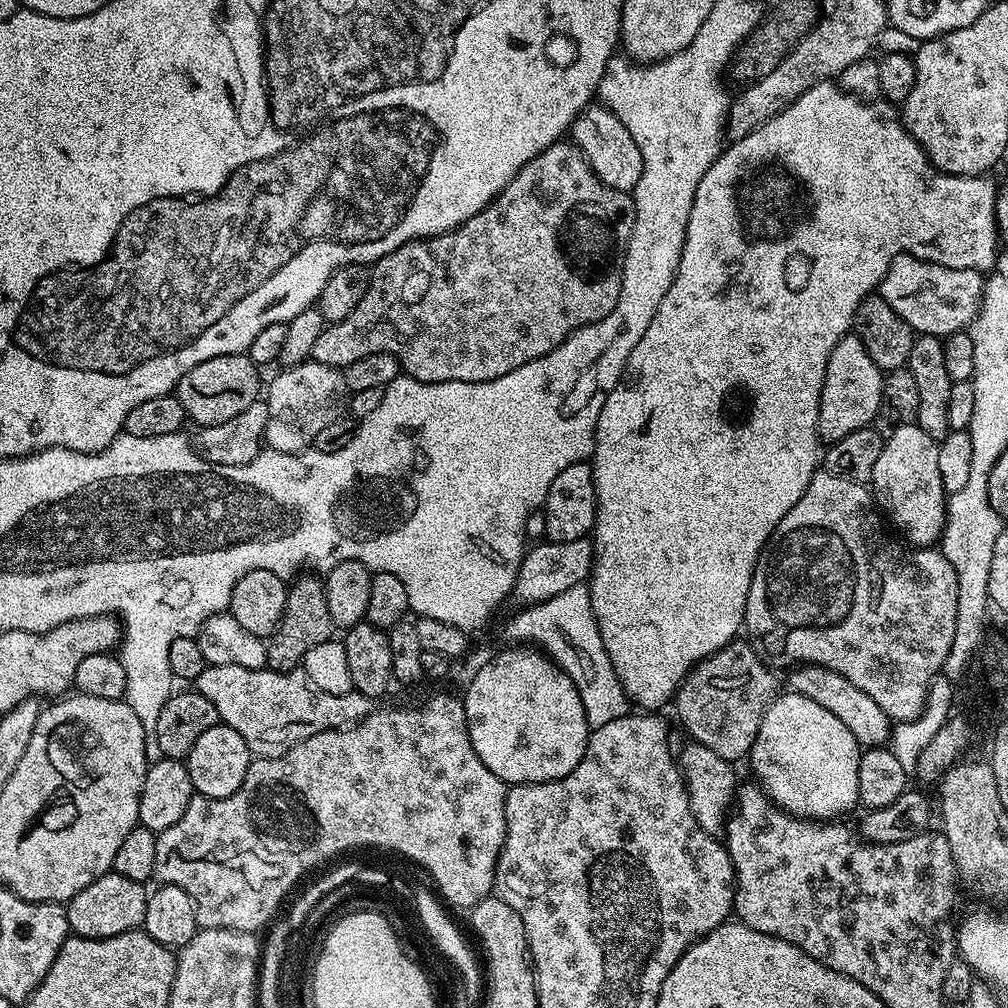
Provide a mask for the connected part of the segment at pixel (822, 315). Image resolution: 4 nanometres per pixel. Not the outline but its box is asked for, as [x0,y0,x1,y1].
[586,82,998,710]

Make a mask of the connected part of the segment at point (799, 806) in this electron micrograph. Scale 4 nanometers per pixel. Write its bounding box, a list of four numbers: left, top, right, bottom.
[750,690,862,821]

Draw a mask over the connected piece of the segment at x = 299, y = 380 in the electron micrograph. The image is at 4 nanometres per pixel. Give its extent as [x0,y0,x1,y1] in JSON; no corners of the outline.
[264,362,349,452]

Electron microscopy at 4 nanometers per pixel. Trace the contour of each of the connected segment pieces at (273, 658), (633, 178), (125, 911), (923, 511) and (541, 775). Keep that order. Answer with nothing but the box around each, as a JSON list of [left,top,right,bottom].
[[267,574,334,672],[570,102,642,193],[67,871,149,940],[870,422,946,548],[462,647,590,786]]

